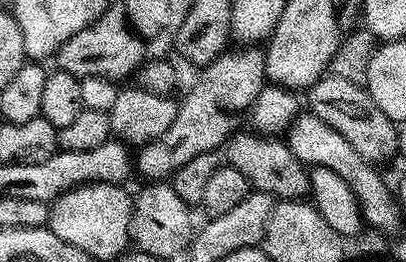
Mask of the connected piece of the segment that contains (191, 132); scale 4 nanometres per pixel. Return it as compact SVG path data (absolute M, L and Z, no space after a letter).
M247 46L243 52L228 50L198 73L195 85L181 100L173 126L153 142L144 144L137 152L137 172L147 182L163 182L173 175L189 158L222 149L240 127L239 119L251 111L251 103L265 86L264 53L258 47Z

